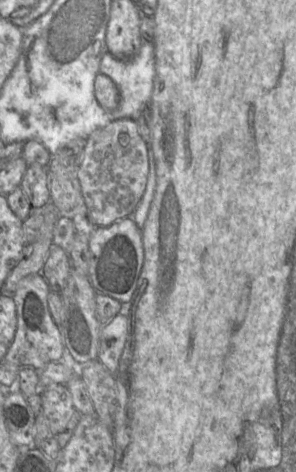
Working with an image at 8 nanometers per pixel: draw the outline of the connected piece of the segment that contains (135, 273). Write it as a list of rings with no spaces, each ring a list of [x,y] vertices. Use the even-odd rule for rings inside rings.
[[[126,217],[108,227],[97,227],[89,236],[88,279],[96,293],[110,296],[121,304],[132,304],[144,262],[142,232],[132,217]]]

